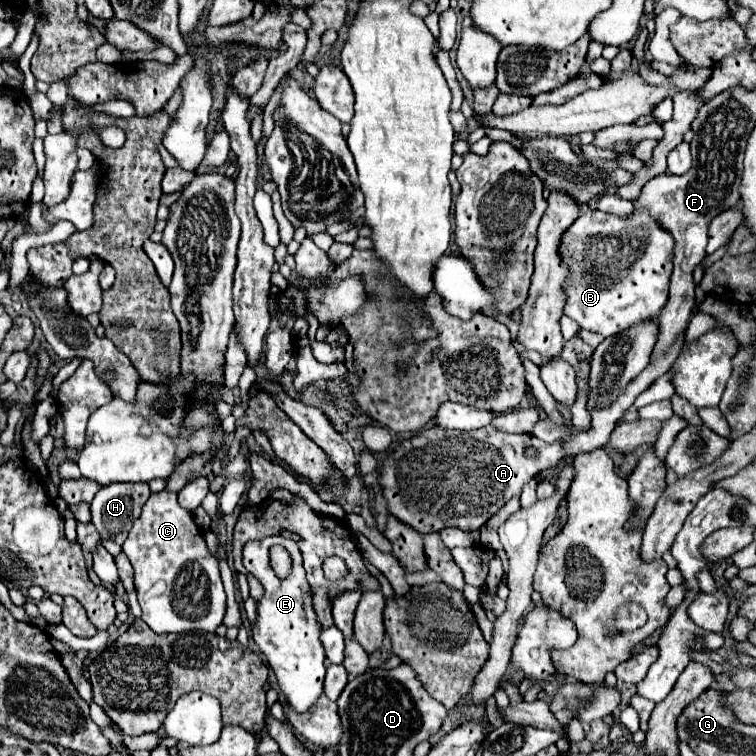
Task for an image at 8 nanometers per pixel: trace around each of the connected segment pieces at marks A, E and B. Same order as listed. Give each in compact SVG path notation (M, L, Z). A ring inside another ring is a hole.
M439 427L423 429L423 431L419 431L417 435L413 435L411 439L401 441L401 443L397 445L397 449L395 449L395 451L385 459L385 463L383 463L381 487L383 487L383 493L385 493L385 497L387 497L387 509L389 509L391 515L395 515L397 519L401 519L401 521L407 523L409 527L417 529L419 533L441 531L443 527L459 527L459 529L463 529L463 531L477 531L477 529L479 529L481 525L485 525L485 521L487 521L493 513L497 513L509 499L517 497L517 495L521 493L523 485L525 485L529 479L533 479L537 473L541 473L541 471L547 469L547 467L555 467L555 465L561 461L559 451L553 451L553 449L549 451L549 447L553 447L553 445L543 443L543 441L537 439L535 435L509 435L509 433L495 431L493 427L481 427L481 429L477 429L477 431L449 431L449 429L439 429ZM525 447L535 447L535 449L539 451L537 459L525 459L525 457L523 457L523 449L525 449Z
M265 537L261 541L249 541L243 547L243 565L245 569L259 579L265 587L265 595L257 601L257 623L253 627L253 639L261 653L265 653L279 687L287 699L287 703L297 713L305 713L317 703L323 695L323 679L325 679L325 651L319 641L321 627L315 619L315 611L311 605L311 589L305 579L303 557L299 547L285 537ZM271 545L283 545L293 557L293 569L287 579L279 579L269 563Z
M597 209L581 213L565 233L561 249L571 267L565 315L575 319L581 329L603 337L613 337L633 325L655 319L669 293L673 251L673 235L649 211L633 209L627 217Z

